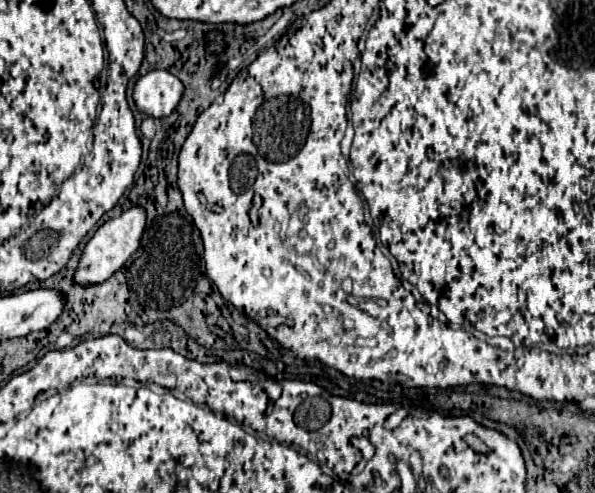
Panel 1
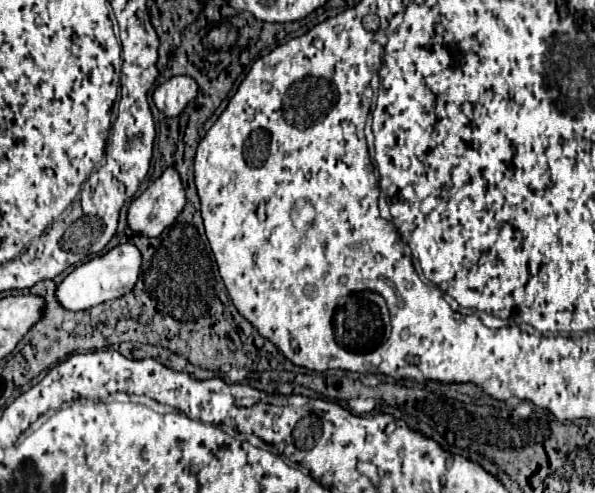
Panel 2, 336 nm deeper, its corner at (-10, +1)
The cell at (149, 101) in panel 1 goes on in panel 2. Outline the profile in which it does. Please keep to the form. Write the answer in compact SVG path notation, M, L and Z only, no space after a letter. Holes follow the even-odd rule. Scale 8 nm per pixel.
M174 76L154 90L154 104L166 116L178 116L198 94L198 84L190 76Z

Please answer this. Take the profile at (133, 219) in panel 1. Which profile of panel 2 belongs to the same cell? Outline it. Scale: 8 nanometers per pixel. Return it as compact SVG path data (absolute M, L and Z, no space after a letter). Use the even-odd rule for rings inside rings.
M166 168L138 198L132 200L128 210L128 226L144 236L156 238L170 226L186 206L186 192L174 168Z

